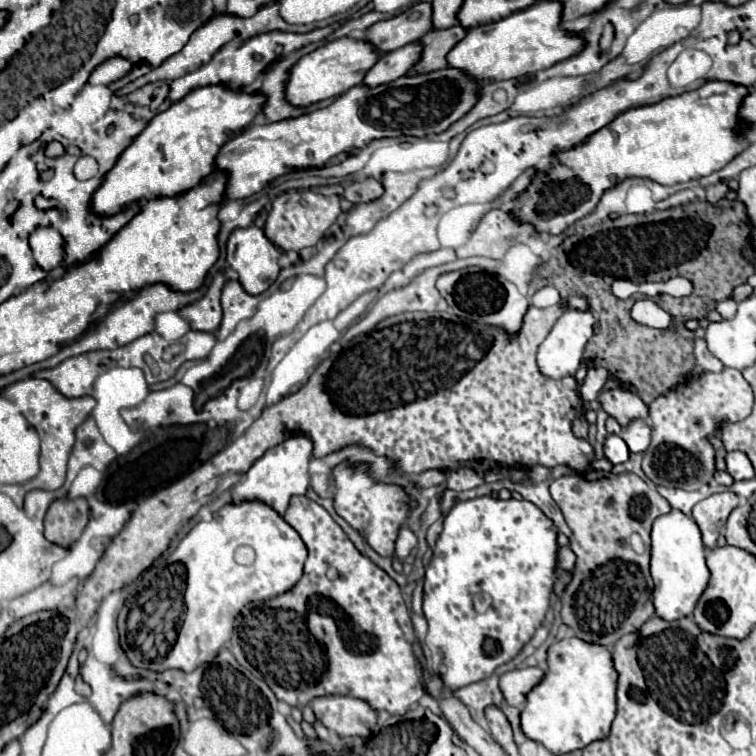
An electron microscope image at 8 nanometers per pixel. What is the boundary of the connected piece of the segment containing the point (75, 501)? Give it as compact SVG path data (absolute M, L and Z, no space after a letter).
M59 498L45 514L45 538L59 546L73 544L89 520L85 498Z

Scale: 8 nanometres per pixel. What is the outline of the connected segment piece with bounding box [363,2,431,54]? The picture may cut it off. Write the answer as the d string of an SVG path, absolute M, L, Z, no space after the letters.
M419 2L403 14L397 14L389 20L381 20L369 26L363 40L373 44L379 50L379 54L387 54L405 44L417 42L429 30L431 30L431 4Z

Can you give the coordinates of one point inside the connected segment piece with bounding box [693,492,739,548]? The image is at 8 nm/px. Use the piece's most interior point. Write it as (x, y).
(710, 514)

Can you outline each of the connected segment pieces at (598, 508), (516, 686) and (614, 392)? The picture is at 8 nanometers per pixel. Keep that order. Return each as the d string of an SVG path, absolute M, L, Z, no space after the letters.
M627 472L607 474L599 480L589 480L585 474L567 474L551 482L551 496L573 530L571 550L577 554L573 580L561 596L561 618L577 638L613 646L623 634L639 630L639 626L655 614L653 580L649 574L651 524L657 516L667 514L671 506L655 488L651 488L639 476Z
M517 668L499 678L499 688L509 706L521 706L525 696L543 680L541 668Z
M601 388L597 400L609 416L619 418L621 426L627 426L627 422L631 422L633 418L647 418L647 406L635 392L623 388Z

